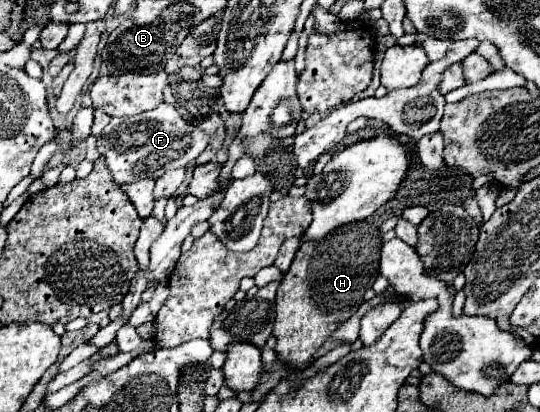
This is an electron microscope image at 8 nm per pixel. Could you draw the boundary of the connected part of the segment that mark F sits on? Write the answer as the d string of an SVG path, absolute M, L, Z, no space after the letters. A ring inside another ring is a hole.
M162 104L152 112L138 114L136 118L112 118L98 138L98 152L106 158L118 184L136 182L144 176L156 180L166 170L188 166L200 156L200 152L204 152L204 148L208 148L208 134L182 118L172 104Z

